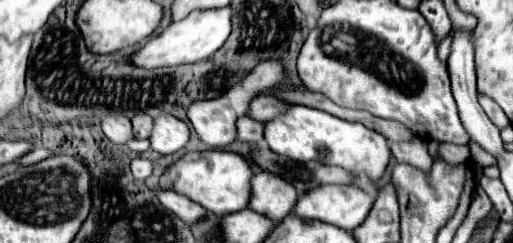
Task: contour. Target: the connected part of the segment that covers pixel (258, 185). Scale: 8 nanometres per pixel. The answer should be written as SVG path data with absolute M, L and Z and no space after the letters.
M259 172L251 180L251 204L249 208L263 216L281 222L293 212L297 204L297 192L281 176Z

